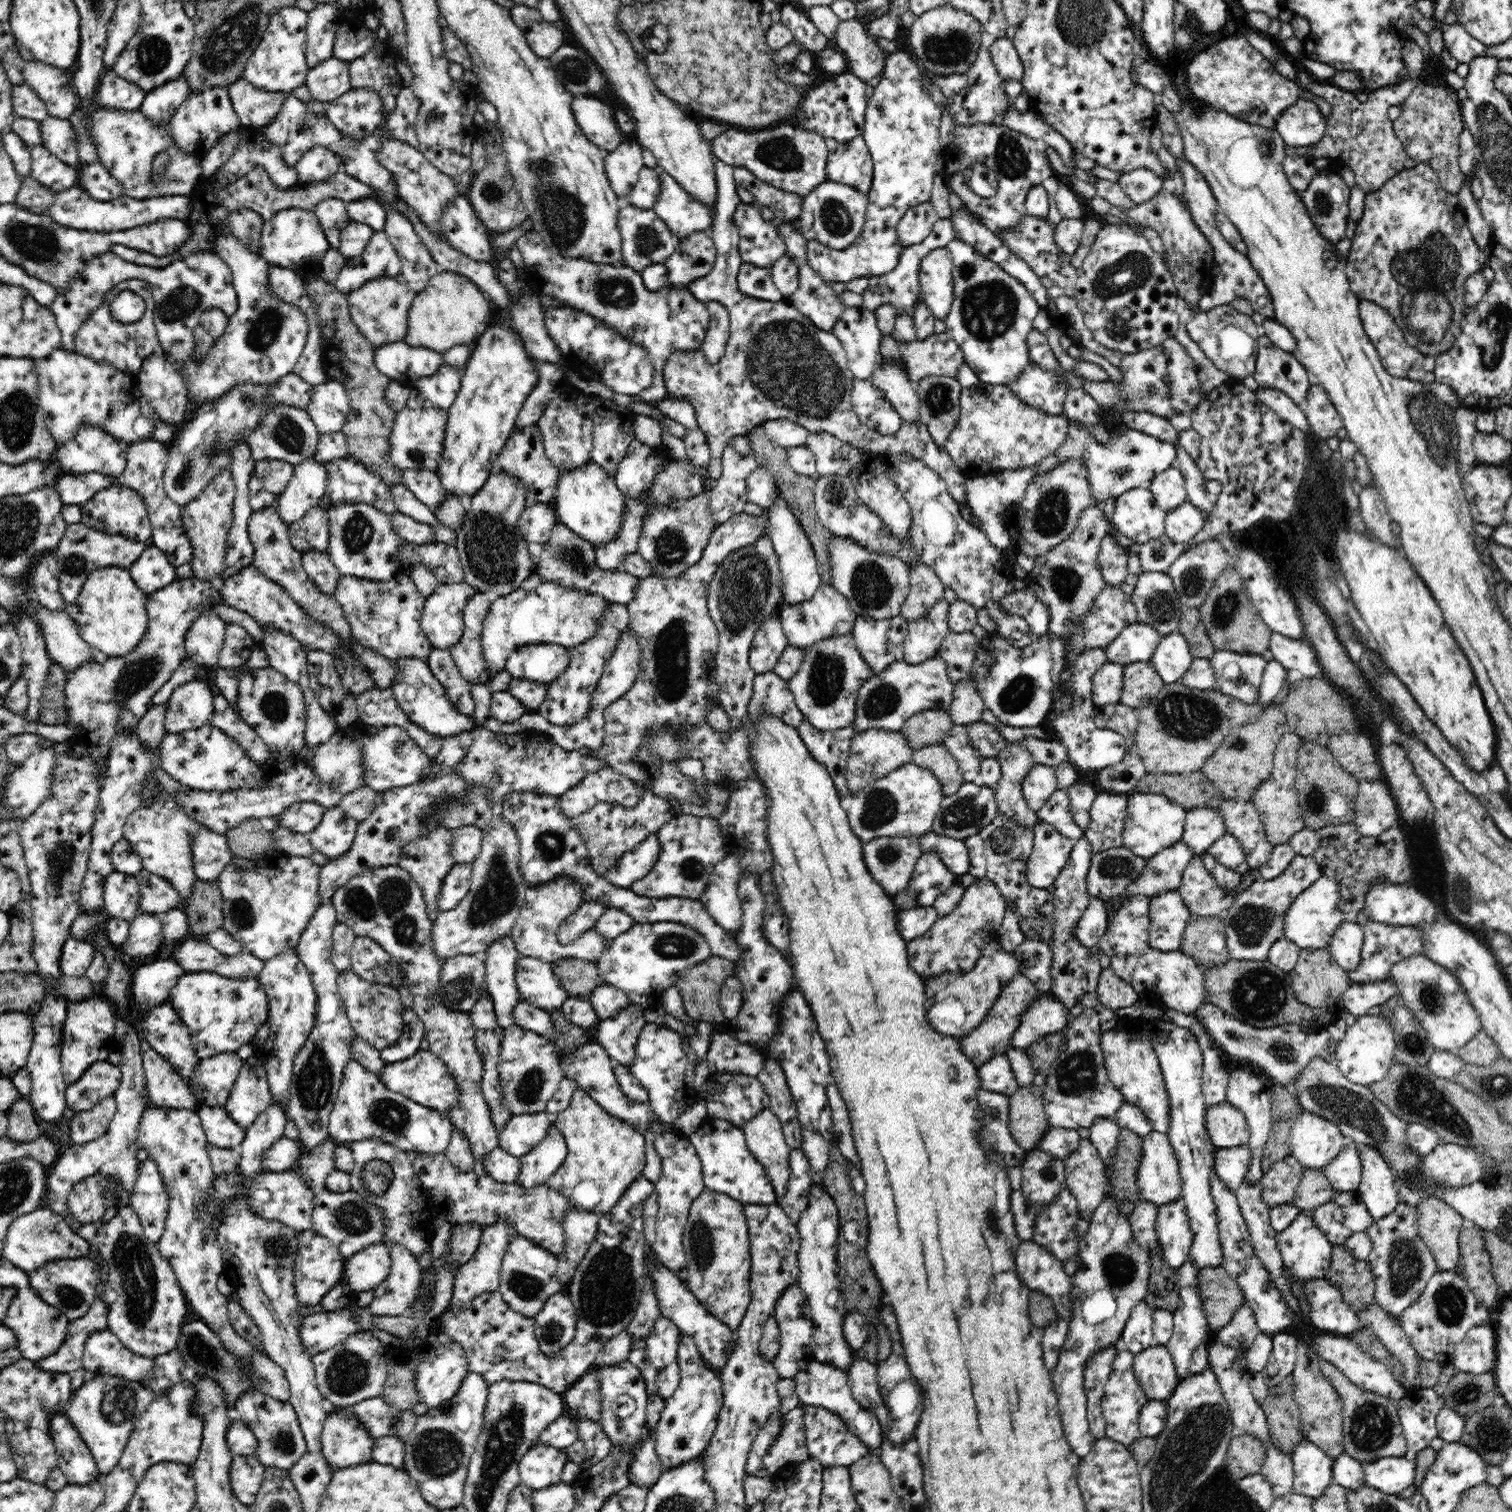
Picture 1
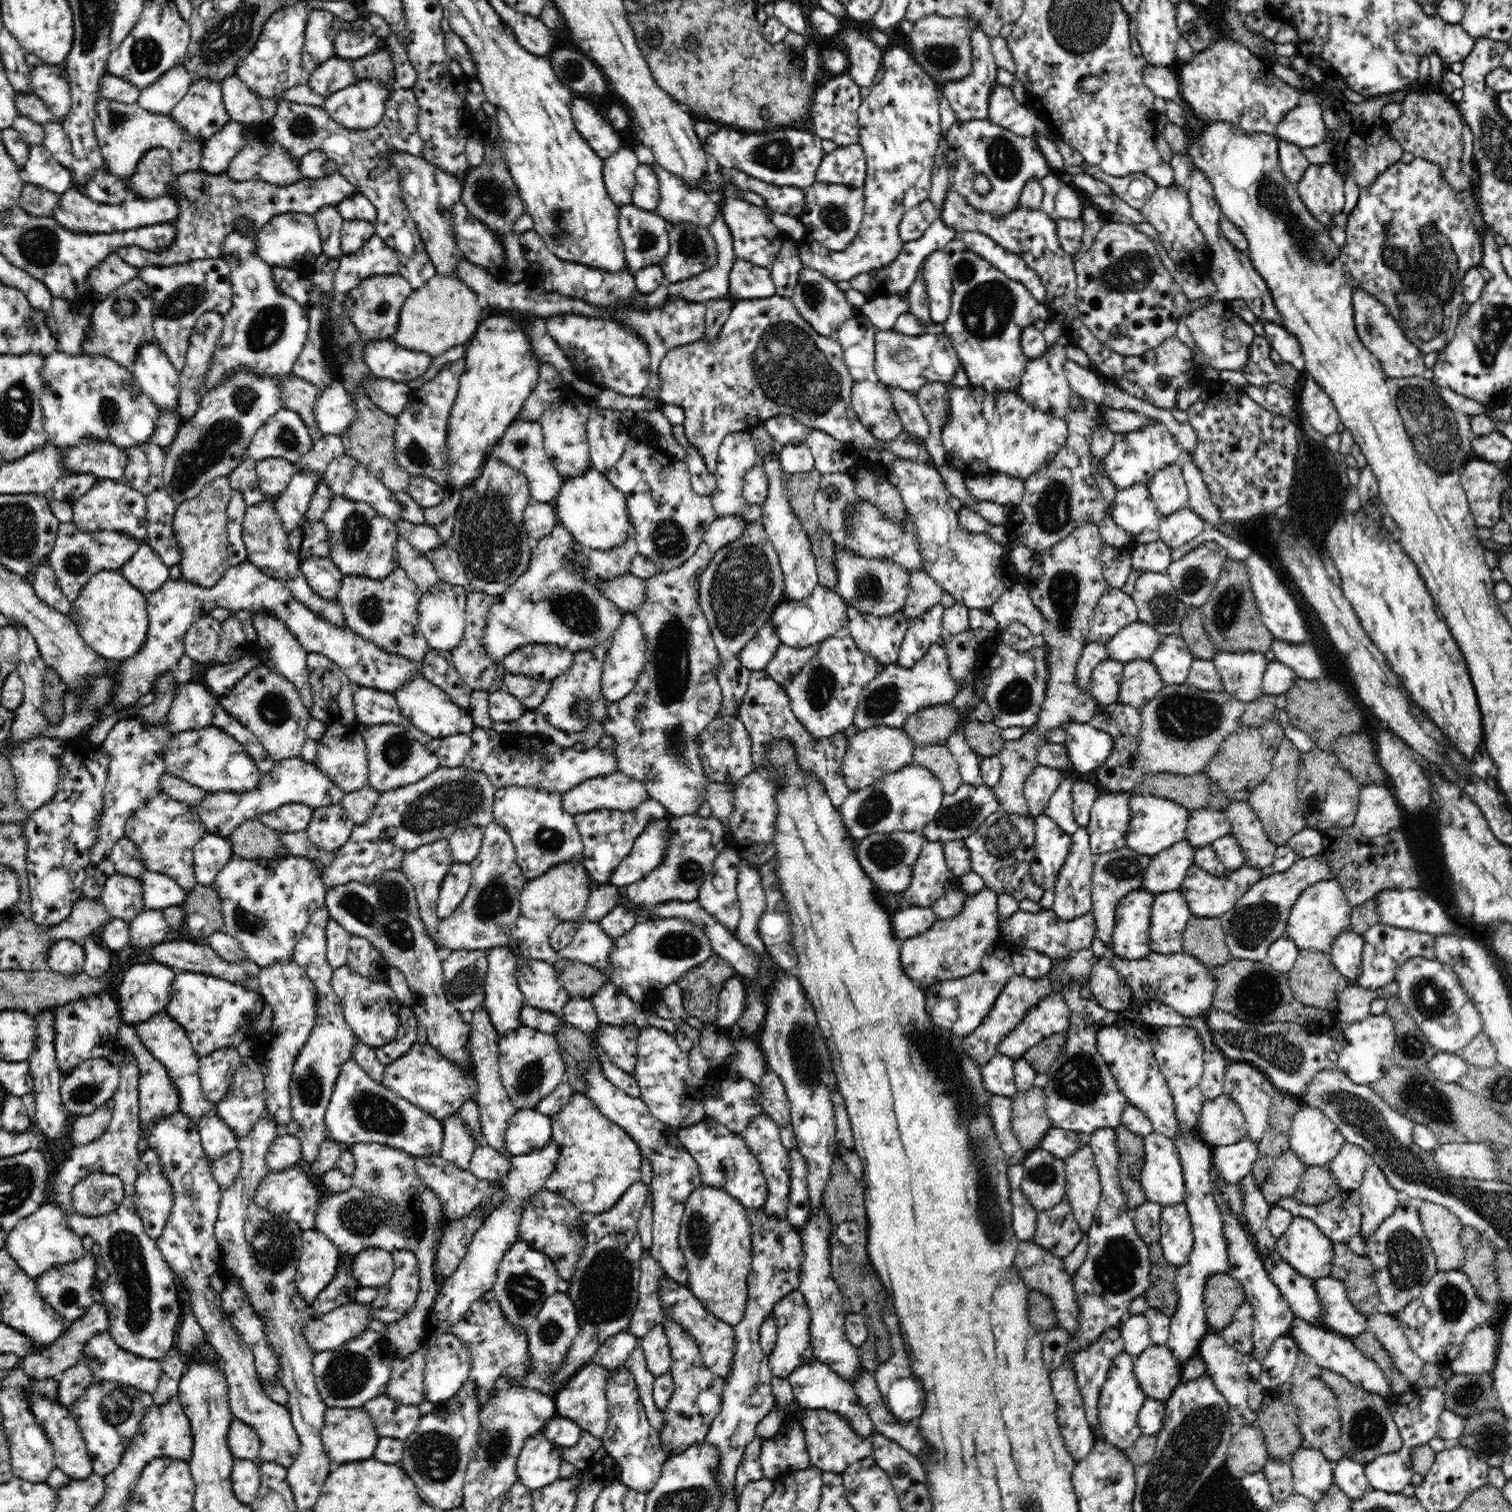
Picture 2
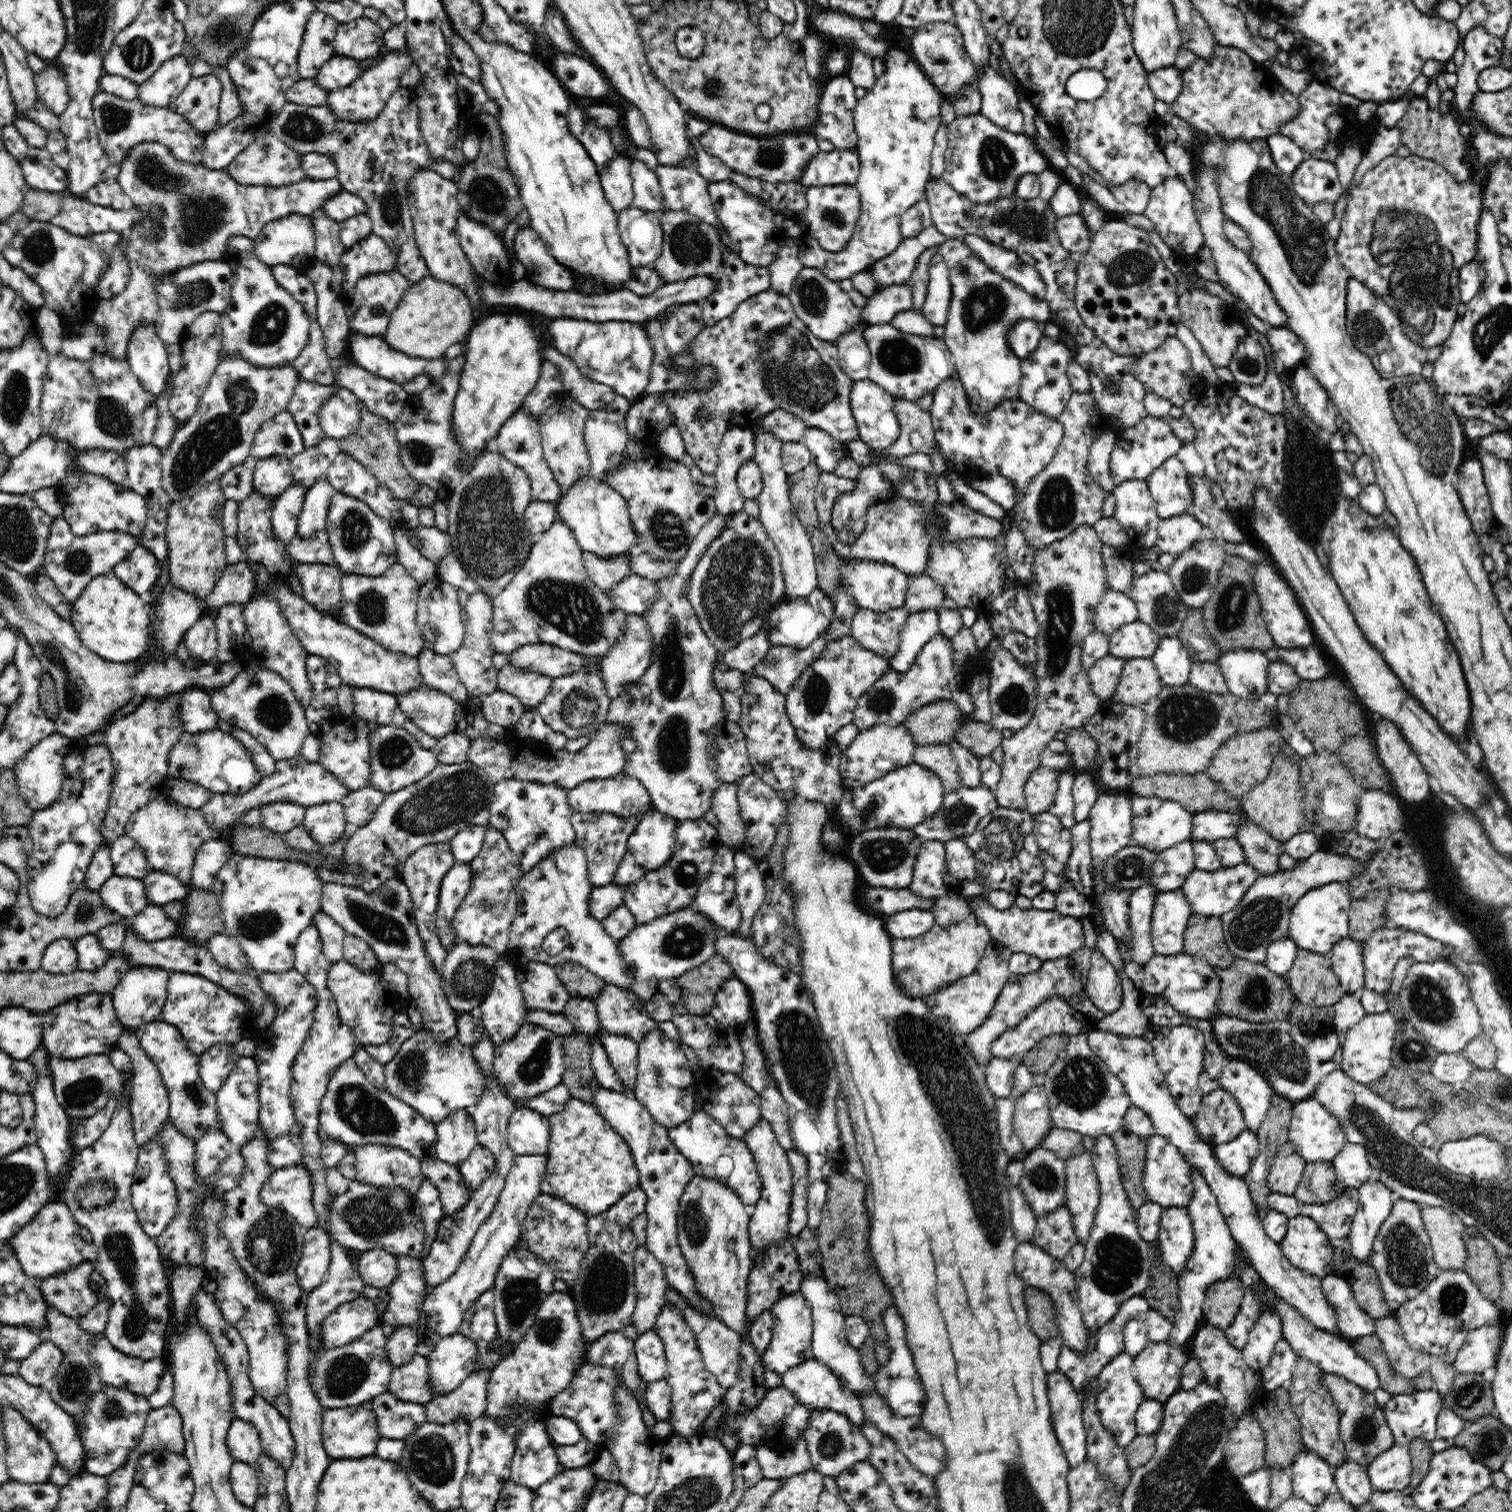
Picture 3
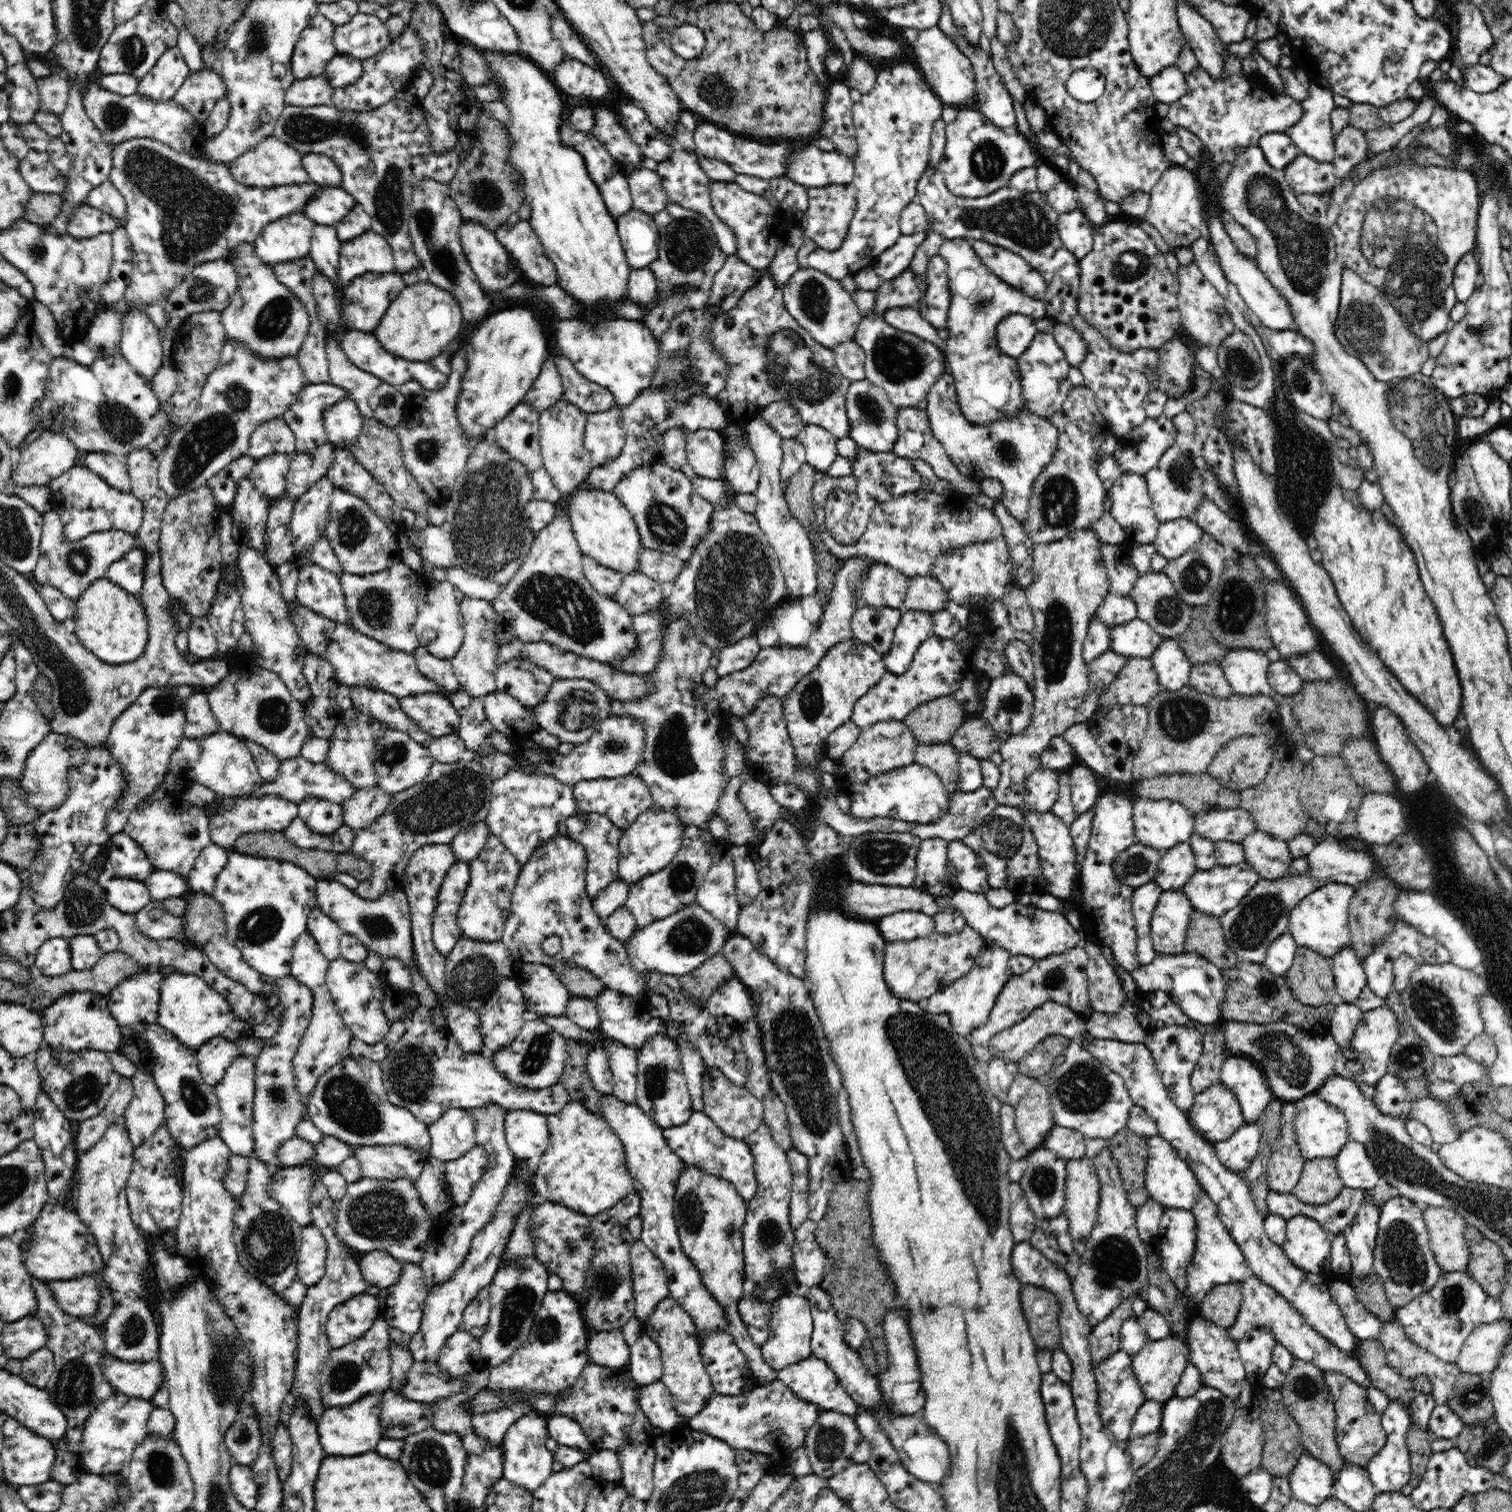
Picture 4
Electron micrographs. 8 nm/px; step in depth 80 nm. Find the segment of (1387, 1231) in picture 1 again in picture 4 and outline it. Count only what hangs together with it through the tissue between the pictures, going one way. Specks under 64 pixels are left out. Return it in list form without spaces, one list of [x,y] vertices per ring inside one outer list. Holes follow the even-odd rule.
[[[1400,1194],[1380,1206],[1375,1241],[1373,1268],[1383,1281],[1390,1304],[1396,1309],[1406,1306],[1422,1293],[1427,1293],[1444,1274],[1431,1252],[1428,1229],[1423,1213],[1409,1198]]]

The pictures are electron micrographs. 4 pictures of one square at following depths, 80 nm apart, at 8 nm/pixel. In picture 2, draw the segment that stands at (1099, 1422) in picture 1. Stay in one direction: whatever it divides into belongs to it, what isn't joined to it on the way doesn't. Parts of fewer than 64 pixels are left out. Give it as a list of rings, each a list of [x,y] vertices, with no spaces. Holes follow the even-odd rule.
[[[1144,1296],[1132,1300],[1130,1306],[1126,1308],[1126,1314],[1122,1316],[1122,1319],[1116,1326],[1112,1326],[1112,1328],[1108,1328],[1108,1330],[1102,1332],[1096,1340],[1092,1340],[1092,1342],[1086,1346],[1086,1350],[1076,1352],[1076,1354],[1072,1356],[1072,1366],[1074,1366],[1074,1370],[1076,1370],[1076,1383],[1079,1387],[1078,1389],[1080,1389],[1080,1394],[1082,1395],[1087,1421],[1091,1426],[1099,1426],[1098,1394],[1100,1394],[1100,1389],[1102,1389],[1102,1386],[1106,1381],[1106,1374],[1108,1374],[1108,1370],[1110,1370],[1112,1361],[1118,1354],[1124,1351],[1124,1337],[1121,1333],[1122,1325],[1128,1317],[1143,1313],[1144,1310],[1148,1308],[1150,1308],[1150,1306]]]

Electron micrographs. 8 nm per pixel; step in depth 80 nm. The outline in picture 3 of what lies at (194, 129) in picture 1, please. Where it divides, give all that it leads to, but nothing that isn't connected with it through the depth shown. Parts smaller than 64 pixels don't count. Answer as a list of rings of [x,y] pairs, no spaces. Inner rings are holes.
[[[206,72],[204,76],[190,78],[172,105],[196,130],[207,134],[218,124],[218,104],[222,91],[222,81]]]

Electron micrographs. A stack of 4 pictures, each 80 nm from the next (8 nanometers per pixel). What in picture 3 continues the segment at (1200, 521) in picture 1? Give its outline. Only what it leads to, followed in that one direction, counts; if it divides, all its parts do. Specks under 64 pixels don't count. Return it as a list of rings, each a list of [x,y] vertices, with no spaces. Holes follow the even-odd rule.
[[[1184,513],[1177,517],[1161,519],[1155,544],[1161,552],[1175,557],[1192,548],[1205,536],[1205,526],[1192,515]]]

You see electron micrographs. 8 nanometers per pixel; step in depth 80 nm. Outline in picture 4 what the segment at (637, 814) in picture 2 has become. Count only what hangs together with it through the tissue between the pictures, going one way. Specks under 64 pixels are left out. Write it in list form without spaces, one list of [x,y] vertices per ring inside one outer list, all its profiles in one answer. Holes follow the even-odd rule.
[[[578,812],[566,820],[566,835],[580,843],[586,851],[587,872],[584,889],[586,889],[591,904],[594,902],[594,898],[599,896],[600,891],[618,879],[618,838],[622,836],[622,832],[622,829],[612,825],[612,821],[608,817],[596,813]]]

